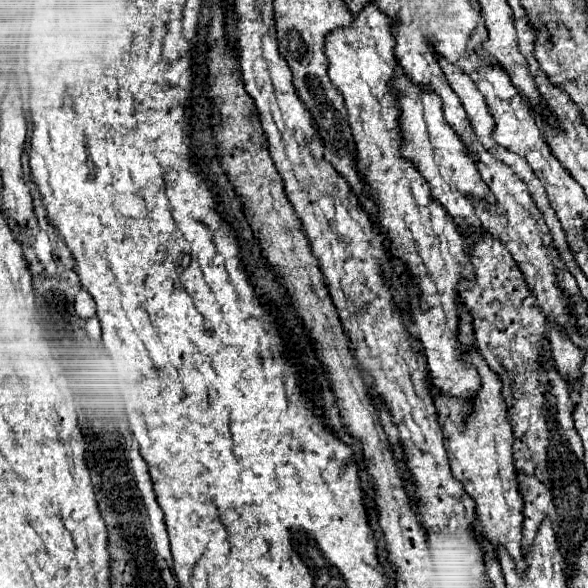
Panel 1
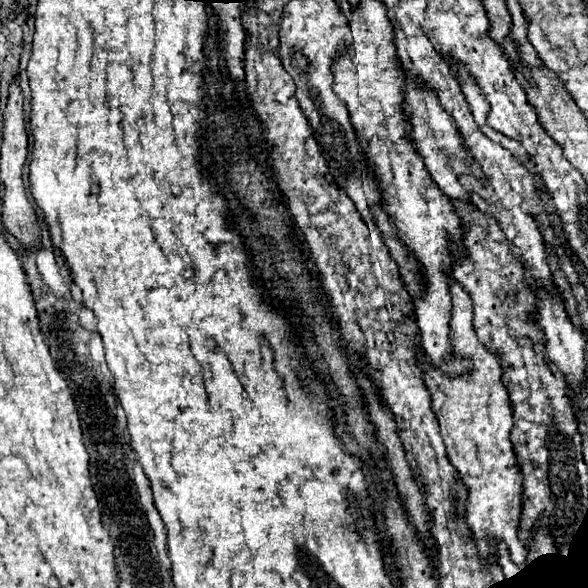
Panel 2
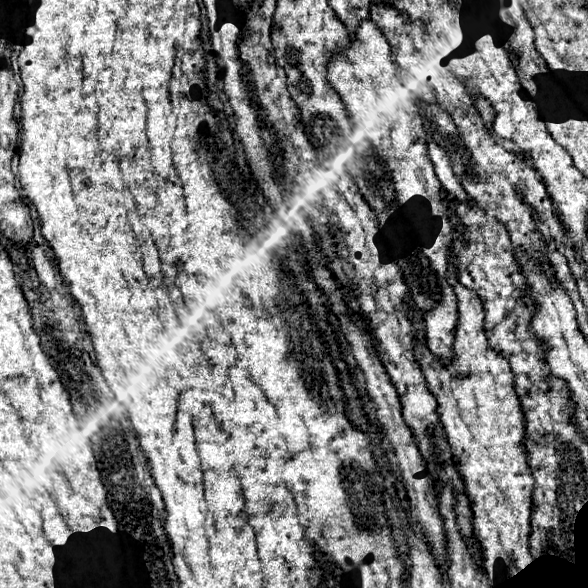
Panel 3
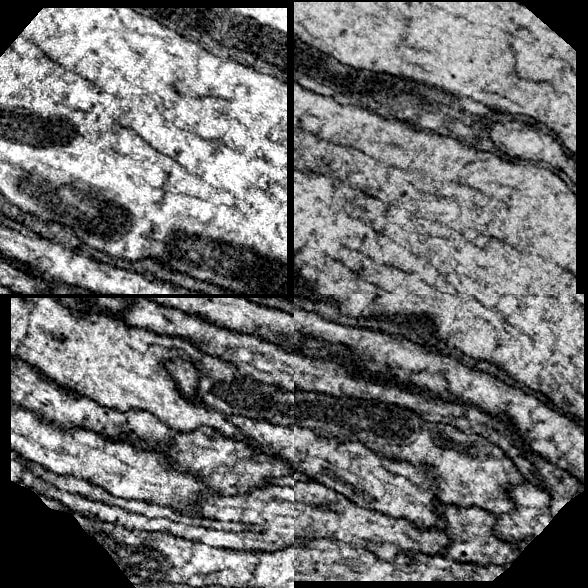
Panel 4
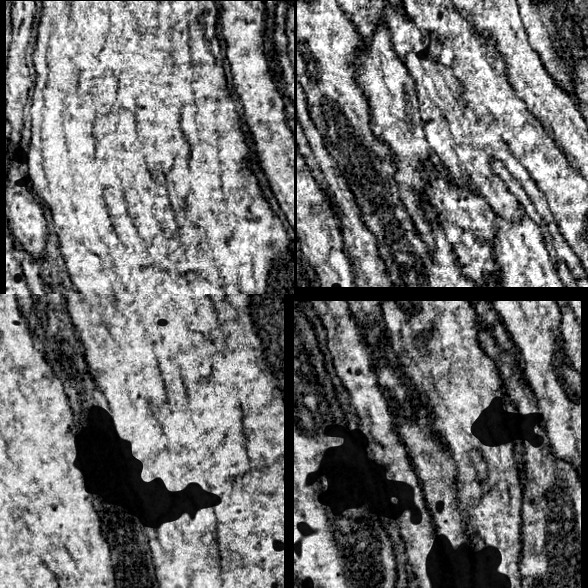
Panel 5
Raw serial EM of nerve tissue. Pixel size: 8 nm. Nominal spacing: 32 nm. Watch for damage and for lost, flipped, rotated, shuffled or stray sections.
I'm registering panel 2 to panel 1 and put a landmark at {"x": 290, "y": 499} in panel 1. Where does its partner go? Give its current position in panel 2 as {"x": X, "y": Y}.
{"x": 293, "y": 513}

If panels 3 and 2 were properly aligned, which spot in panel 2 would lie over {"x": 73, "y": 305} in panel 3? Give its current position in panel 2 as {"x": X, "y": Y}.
{"x": 82, "y": 313}

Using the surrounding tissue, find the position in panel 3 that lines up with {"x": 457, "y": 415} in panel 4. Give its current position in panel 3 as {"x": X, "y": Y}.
{"x": 275, "y": 89}

